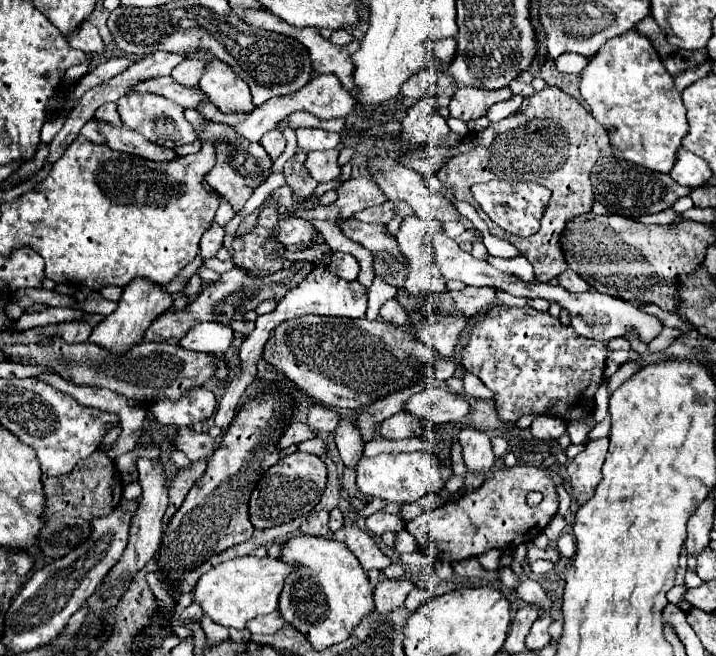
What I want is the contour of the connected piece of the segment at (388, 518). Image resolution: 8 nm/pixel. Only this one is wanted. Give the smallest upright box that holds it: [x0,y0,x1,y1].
[366,511,402,537]

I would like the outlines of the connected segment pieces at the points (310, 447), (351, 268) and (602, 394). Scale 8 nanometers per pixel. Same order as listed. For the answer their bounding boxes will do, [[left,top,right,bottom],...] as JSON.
[[298,437,328,455],[328,251,360,281],[593,380,610,422]]

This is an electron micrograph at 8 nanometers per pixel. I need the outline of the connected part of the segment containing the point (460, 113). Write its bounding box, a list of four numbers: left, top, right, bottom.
[450,87,512,121]

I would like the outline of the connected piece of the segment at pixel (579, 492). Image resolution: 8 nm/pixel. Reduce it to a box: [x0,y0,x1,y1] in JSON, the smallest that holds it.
[568,435,608,505]

